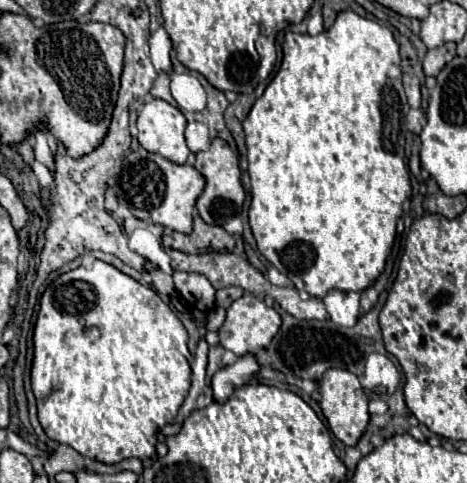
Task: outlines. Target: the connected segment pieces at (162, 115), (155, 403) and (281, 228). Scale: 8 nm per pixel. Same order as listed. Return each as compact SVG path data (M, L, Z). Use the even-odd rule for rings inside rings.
M154 98L138 114L138 142L148 152L160 154L174 164L184 164L190 150L184 142L186 118L172 104Z
M94 260L92 266L80 266L72 272L62 274L60 278L56 278L42 294L40 298L40 312L38 312L38 320L36 320L36 328L34 328L34 364L32 364L32 392L36 396L38 402L38 420L44 428L44 432L60 442L60 444L68 444L72 446L76 452L80 452L82 456L94 458L98 462L104 464L118 464L126 458L140 458L140 460L148 460L154 452L156 452L156 442L158 442L158 432L166 426L172 424L186 394L190 388L190 359L193 358L188 346L188 332L184 328L184 324L178 320L178 316L170 310L168 304L164 304L160 300L160 296L150 288L144 286L140 282L136 282L134 278L122 274L118 268L102 262L102 260Z
M352 10L340 12L330 30L324 30L316 36L310 34L294 34L288 32L282 44L282 64L264 94L254 102L250 114L244 120L246 132L246 148L248 174L252 180L252 204L250 204L250 226L254 238L258 242L260 254L280 272L288 274L288 278L296 284L296 288L306 290L310 296L324 298L328 290L356 290L362 292L374 284L374 280L384 270L386 258L390 254L396 224L402 214L402 204L410 198L410 174L404 162L404 116L410 106L406 102L406 94L402 88L402 70L400 70L400 54L398 44L388 26L378 24L376 20L368 20L358 16Z

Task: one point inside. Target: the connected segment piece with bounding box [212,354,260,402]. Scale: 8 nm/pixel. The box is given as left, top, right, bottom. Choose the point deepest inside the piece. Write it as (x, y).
(225, 381)

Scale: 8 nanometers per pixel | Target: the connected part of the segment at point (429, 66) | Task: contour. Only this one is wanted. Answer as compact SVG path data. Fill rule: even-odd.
M444 46L428 50L428 54L424 58L424 74L426 76L438 76L438 72L444 68L444 64L448 60L450 60L450 54L448 54L448 50Z

